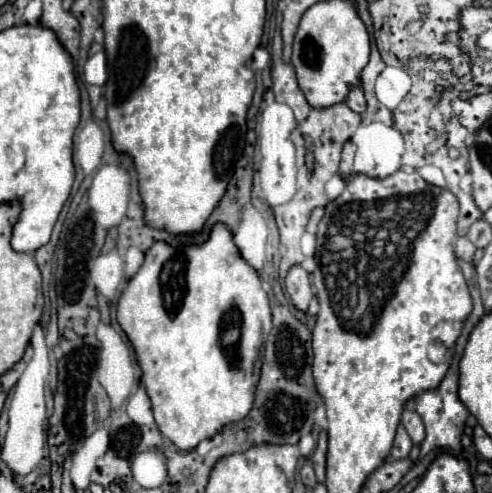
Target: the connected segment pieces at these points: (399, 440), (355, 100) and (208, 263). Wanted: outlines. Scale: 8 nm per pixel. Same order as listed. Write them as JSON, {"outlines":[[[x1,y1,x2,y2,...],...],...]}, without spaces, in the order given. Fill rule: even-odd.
{"outlines":[[[400,424,400,426,398,426,398,432,396,432,396,438,394,438,394,446,392,446,392,458,394,458,394,460,406,458,406,456,410,454,412,446,414,446,414,442,412,442,410,436,406,434,404,426]],[[354,86,352,90,350,90,350,94,346,96,346,104,354,110,354,112,364,112,366,110,366,100,364,100,364,90,362,90,362,86]],[[220,222,212,226,210,236,206,242,202,244,190,244,190,246,180,246,174,248,166,242,154,242,154,246,146,252,144,256,144,264,140,266,140,270,128,280,126,290,122,292,120,300,118,300,118,322,122,326,122,330,128,334,134,350,136,350,136,358,138,364,142,368,142,384,146,386,146,392,150,396,152,402,152,410,154,410,154,418,156,424,160,428,160,432,182,452,192,450,194,446,198,446,200,440,204,438,212,438,222,426,232,424,236,420,242,420,254,402,254,390,256,390,256,374,254,374,254,364,256,358,262,350,262,344,272,328,272,308,270,308,270,300,268,294,262,288,262,280,258,276,258,272,240,256,234,240,232,240,232,232,228,230,228,226,222,226]]]}

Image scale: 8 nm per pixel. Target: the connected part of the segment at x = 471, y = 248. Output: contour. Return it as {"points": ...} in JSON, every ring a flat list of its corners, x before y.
{"points":[[466,236,458,238,458,242,456,242,456,256,458,256,460,260,464,260,464,262,472,262,474,252,476,252,476,246,474,246]]}

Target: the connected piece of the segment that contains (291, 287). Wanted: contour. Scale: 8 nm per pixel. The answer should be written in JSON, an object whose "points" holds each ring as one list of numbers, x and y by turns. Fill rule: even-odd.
{"points":[[300,264,290,268,286,276,286,290,298,310,308,308,308,302,312,298,312,284,310,284,310,274]]}

